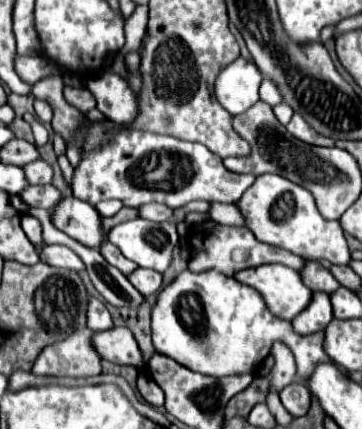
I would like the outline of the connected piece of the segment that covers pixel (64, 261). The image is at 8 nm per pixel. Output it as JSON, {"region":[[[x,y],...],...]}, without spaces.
{"region":[[[46,246],[40,252],[40,260],[54,266],[54,268],[66,268],[66,270],[74,270],[74,272],[82,272],[86,270],[84,262],[66,246]]]}

